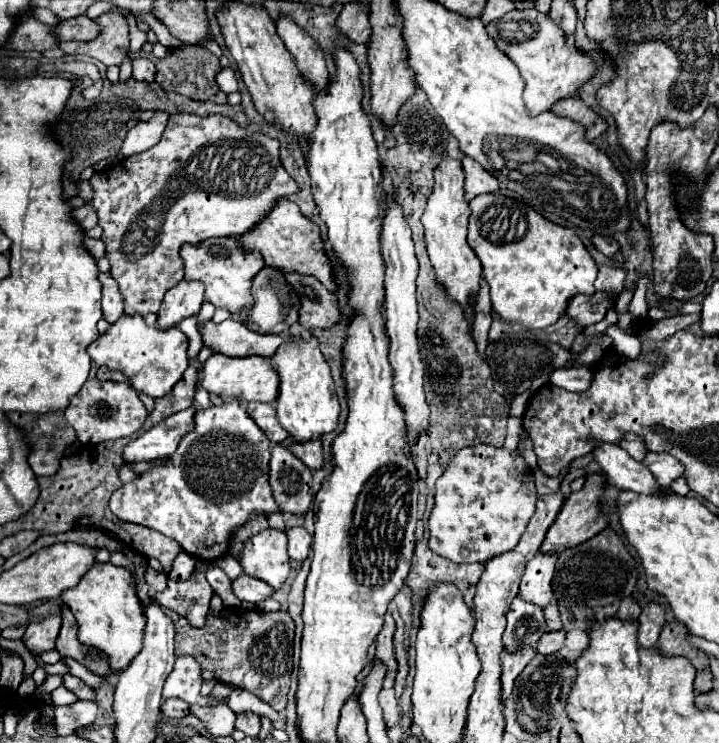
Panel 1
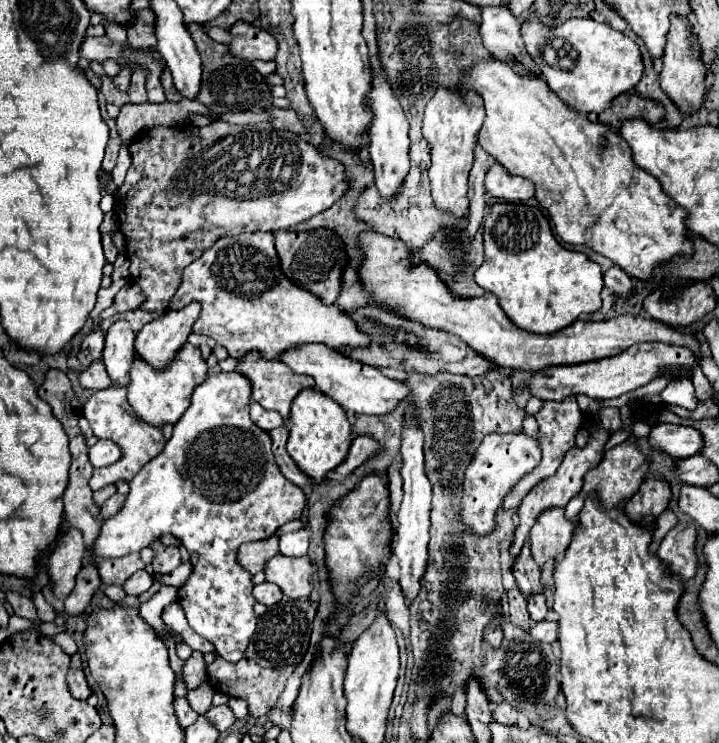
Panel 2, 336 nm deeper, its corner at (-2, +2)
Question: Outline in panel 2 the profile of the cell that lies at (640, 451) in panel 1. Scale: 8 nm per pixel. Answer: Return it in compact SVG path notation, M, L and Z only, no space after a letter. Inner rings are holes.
M657 424L649 434L649 444L673 458L693 456L703 448L701 434L695 428L675 424Z

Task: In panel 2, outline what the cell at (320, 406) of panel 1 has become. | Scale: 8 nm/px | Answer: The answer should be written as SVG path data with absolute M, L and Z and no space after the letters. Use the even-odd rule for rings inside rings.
M315 388L301 390L293 400L289 416L287 452L295 460L295 464L303 472L307 472L315 482L321 482L325 480L327 472L331 472L339 462L343 462L349 444L351 444L351 424L345 410L327 394Z

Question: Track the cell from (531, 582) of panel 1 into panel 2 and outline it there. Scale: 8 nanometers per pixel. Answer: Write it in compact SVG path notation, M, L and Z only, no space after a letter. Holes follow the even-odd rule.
M551 508L543 512L543 518L537 520L529 534L533 560L543 566L563 556L573 540L573 532L575 524L563 516L563 508Z

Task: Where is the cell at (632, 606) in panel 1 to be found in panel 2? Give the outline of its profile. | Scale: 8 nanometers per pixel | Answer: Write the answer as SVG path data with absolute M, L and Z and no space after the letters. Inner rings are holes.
M665 510L665 512L657 518L657 528L655 528L655 532L653 532L651 552L657 552L657 548L659 548L661 540L665 538L665 534L667 534L675 524L677 524L677 518L675 518L675 514L673 514L671 510Z

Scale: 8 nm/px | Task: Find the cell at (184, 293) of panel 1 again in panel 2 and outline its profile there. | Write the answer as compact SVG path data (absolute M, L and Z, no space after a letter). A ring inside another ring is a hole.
M191 302L181 310L167 310L157 320L143 326L135 338L137 354L153 368L163 368L175 358L175 350L187 342L193 322L199 318L201 304Z

